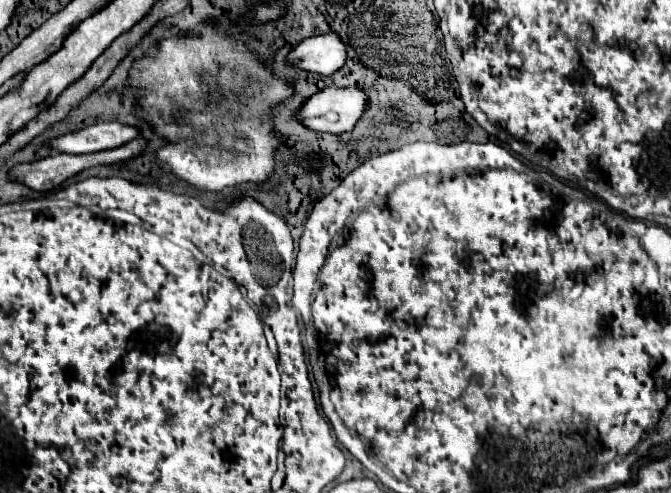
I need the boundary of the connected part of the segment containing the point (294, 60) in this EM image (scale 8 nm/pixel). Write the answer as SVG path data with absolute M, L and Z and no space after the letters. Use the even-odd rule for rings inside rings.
M327 32L303 40L297 48L293 48L287 62L301 70L331 76L345 66L347 50L337 32Z

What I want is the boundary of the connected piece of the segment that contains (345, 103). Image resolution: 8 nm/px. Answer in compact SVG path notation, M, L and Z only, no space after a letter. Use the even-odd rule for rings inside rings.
M325 88L305 102L299 120L313 130L343 134L351 132L369 110L369 96L359 88Z

